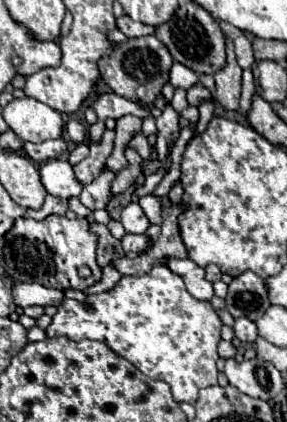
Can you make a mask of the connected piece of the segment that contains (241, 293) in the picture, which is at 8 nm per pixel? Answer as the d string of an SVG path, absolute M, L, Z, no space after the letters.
M245 271L231 281L225 301L235 319L249 317L251 321L257 321L271 305L265 279L253 271Z

